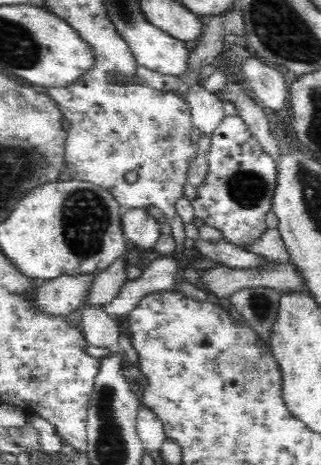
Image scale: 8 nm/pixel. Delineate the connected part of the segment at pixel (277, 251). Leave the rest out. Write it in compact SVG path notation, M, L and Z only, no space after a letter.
M267 228L255 241L235 244L241 250L273 262L287 262L290 260L289 251L282 240L277 228Z

